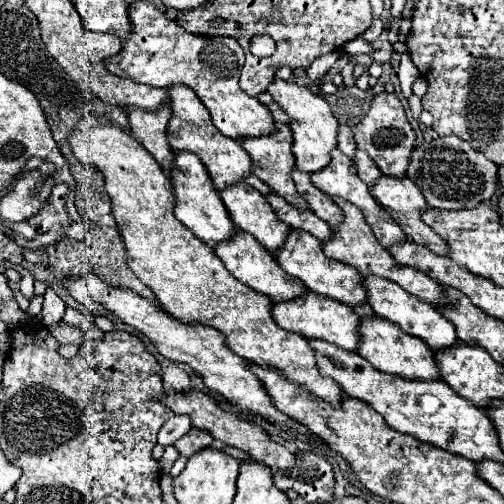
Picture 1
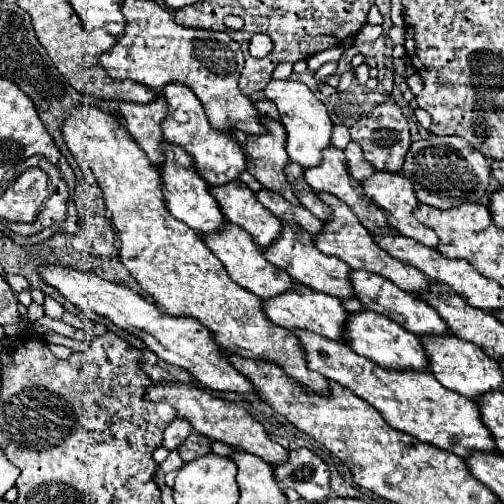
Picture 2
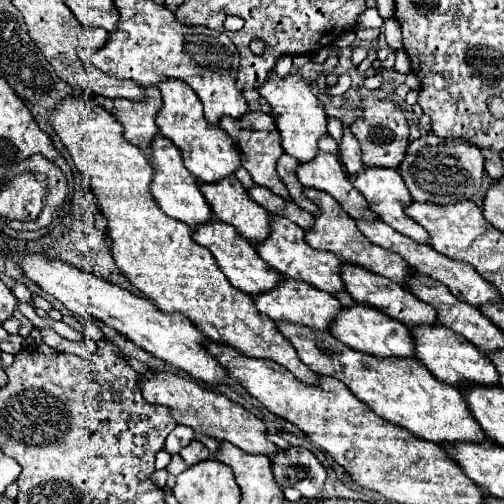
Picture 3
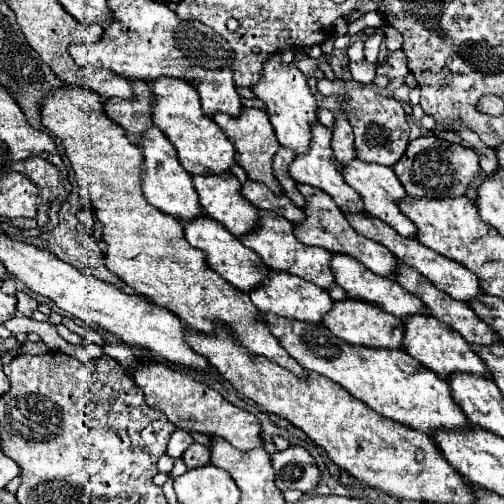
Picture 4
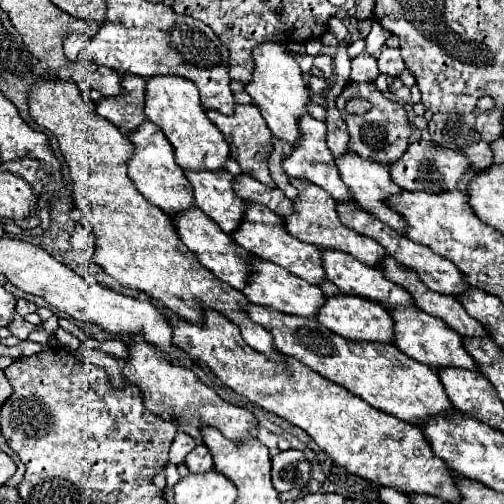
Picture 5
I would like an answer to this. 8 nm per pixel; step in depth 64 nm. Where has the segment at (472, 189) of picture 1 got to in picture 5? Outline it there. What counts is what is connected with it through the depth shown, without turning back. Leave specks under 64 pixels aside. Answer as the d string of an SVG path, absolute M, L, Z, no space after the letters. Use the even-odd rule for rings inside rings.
M420 140L420 142L410 144L408 150L404 152L404 156L388 168L390 168L392 182L396 182L402 190L410 190L410 192L422 190L422 192L434 192L436 194L436 192L444 192L444 190L456 190L458 182L468 176L468 172L466 172L468 158L456 150L442 148L438 144Z

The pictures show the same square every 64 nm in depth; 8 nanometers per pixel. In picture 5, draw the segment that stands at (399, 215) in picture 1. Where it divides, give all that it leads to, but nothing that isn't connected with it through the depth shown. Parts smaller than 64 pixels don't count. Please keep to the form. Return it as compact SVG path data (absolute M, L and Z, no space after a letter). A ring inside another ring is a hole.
M346 152L346 156L338 156L336 158L336 166L338 166L338 174L342 178L342 182L348 186L350 190L350 196L354 202L358 202L366 212L370 212L372 216L376 216L378 220L382 220L384 224L396 228L398 232L404 232L404 220L398 216L398 212L394 212L392 208L386 206L386 198L390 194L398 194L402 192L392 180L390 180L390 172L388 172L388 166L384 164L376 164L372 160L364 160L360 156L356 156L354 152Z

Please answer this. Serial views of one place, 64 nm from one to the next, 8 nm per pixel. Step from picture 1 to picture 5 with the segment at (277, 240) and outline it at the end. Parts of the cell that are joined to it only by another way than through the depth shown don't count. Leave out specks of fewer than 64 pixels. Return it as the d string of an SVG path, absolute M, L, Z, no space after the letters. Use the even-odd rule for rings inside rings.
M226 170L184 172L194 188L194 204L206 212L224 232L234 232L244 214L244 202L234 194L234 176Z

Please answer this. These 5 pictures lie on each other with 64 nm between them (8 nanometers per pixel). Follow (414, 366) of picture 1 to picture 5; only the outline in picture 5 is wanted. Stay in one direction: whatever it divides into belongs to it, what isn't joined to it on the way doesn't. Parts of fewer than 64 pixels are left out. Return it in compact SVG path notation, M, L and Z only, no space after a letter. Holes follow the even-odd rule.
M336 294L336 296L326 296L324 308L316 312L316 320L324 324L328 330L334 334L340 334L342 338L348 340L366 340L366 342L392 342L392 318L376 302L370 302L368 298L352 296L352 294Z

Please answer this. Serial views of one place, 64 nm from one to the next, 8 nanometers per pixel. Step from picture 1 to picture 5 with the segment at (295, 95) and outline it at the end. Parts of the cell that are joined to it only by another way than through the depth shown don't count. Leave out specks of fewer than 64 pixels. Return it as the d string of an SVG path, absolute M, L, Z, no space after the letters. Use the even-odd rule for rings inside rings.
M264 42L252 50L252 56L254 56L254 72L250 82L244 84L244 90L250 94L252 102L258 106L270 132L280 140L296 144L300 140L298 118L306 112L306 102L310 100L308 88L302 80L300 66L294 60L294 56L288 54L286 44Z

